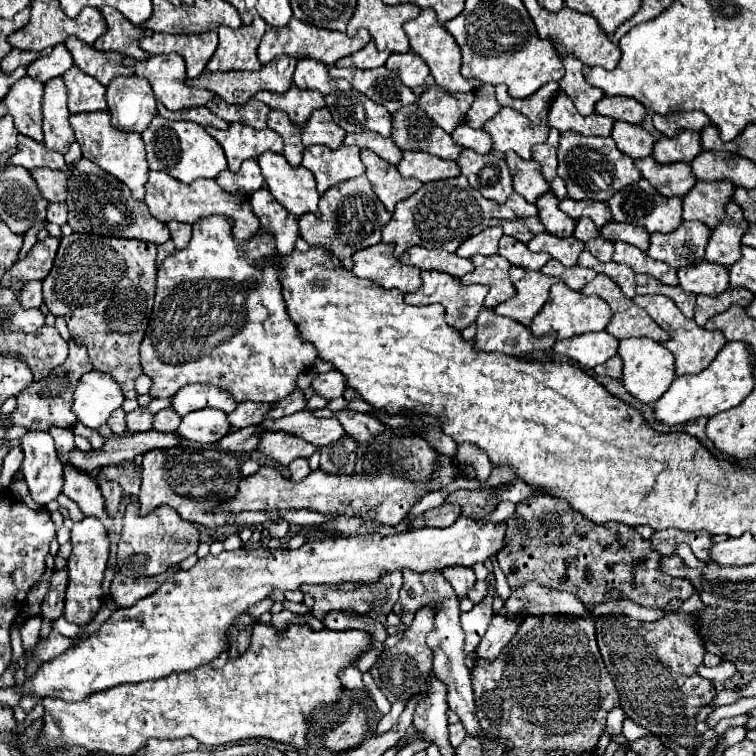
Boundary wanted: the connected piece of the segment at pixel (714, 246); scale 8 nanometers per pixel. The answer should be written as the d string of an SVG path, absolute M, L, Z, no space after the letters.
M731 202L725 210L723 222L717 228L713 228L713 234L705 250L705 260L731 268L741 258L741 238L747 230L749 222L743 220L741 208L735 202Z

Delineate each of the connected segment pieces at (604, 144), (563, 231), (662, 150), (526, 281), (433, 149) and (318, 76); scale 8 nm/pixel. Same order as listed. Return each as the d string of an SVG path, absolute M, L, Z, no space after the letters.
M565 132L559 140L557 174L565 180L569 198L573 198L573 200L597 200L597 202L609 202L615 192L623 190L625 186L629 186L641 178L633 160L627 154L617 150L613 138L579 136L575 132Z
M547 192L543 194L537 202L535 202L537 210L539 210L539 220L541 224L545 226L547 232L559 236L559 238L567 238L567 236L573 236L573 230L575 230L575 222L559 210L559 200Z
M683 132L673 138L661 138L655 142L653 158L657 164L673 164L673 162L691 162L701 152L699 132Z
M515 266L509 270L509 276L517 290L517 296L507 304L497 306L495 314L513 318L523 326L529 326L533 318L539 314L539 310L543 308L543 304L547 302L549 288L559 280L545 276L543 272L529 272Z
M411 104L407 108L401 108L399 114L393 114L393 142L403 150L423 150L429 152L433 156L439 156L443 160L455 160L459 156L459 152L463 150L461 146L457 146L451 136L447 132L443 132L433 120L429 120L427 116L421 116L423 112L419 112L417 104Z
M303 58L297 62L293 82L297 84L297 88L317 90L323 96L327 96L333 90L349 90L351 88L349 82L331 78L327 72L327 66L319 60L311 60L311 58Z

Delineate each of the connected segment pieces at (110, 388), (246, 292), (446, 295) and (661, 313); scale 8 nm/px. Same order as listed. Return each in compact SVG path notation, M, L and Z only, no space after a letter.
M91 370L81 376L73 394L73 414L87 428L99 428L123 402L121 388L103 372Z
M209 216L203 220L197 220L193 224L193 238L189 242L187 248L177 250L175 254L171 254L171 258L165 260L165 264L159 268L157 272L157 290L155 290L155 304L153 304L153 314L145 332L145 338L139 346L141 352L141 368L143 374L147 374L153 380L153 386L149 390L151 398L171 398L179 388L191 384L191 382L203 382L203 384L211 384L217 386L219 390L229 392L229 396L237 402L243 400L251 400L251 402L275 402L275 400L283 400L287 398L291 392L297 390L297 376L305 370L311 368L311 364L315 362L315 348L311 348L311 344L303 344L303 340L299 340L299 332L295 332L295 326L291 324L285 304L283 304L283 296L279 292L279 280L275 276L275 268L263 268L263 272L259 272L257 268L253 268L255 260L265 258L265 256L273 256L275 252L275 242L271 238L271 234L265 232L257 232L255 240L249 240L247 244L235 244L235 240L231 240L231 228L227 228L227 220L219 220L217 216Z
M421 272L421 286L419 290L405 296L407 304L441 304L445 308L445 322L455 330L465 330L471 326L483 306L483 300L487 296L487 286L481 284L469 284L463 286L461 280L455 280L453 276L447 276L445 272Z
M635 296L633 302L641 308L647 310L647 314L669 334L669 342L663 344L673 356L675 356L675 374L685 376L685 374L697 374L713 362L713 358L719 354L719 350L727 344L725 336L721 332L707 332L701 326L697 326L693 320L687 320L681 310L673 304L671 298L667 296Z

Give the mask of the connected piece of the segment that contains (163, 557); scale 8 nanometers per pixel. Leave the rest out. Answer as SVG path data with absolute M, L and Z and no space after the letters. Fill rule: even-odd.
M132 502L125 513L123 520L123 532L119 540L119 552L117 552L117 572L129 578L141 578L141 576L157 576L163 574L169 566L175 566L197 552L199 546L199 532L193 524L187 524L187 520L179 518L179 514L173 508L159 506L147 516L139 515L139 503ZM133 556L147 556L145 560L131 560Z

